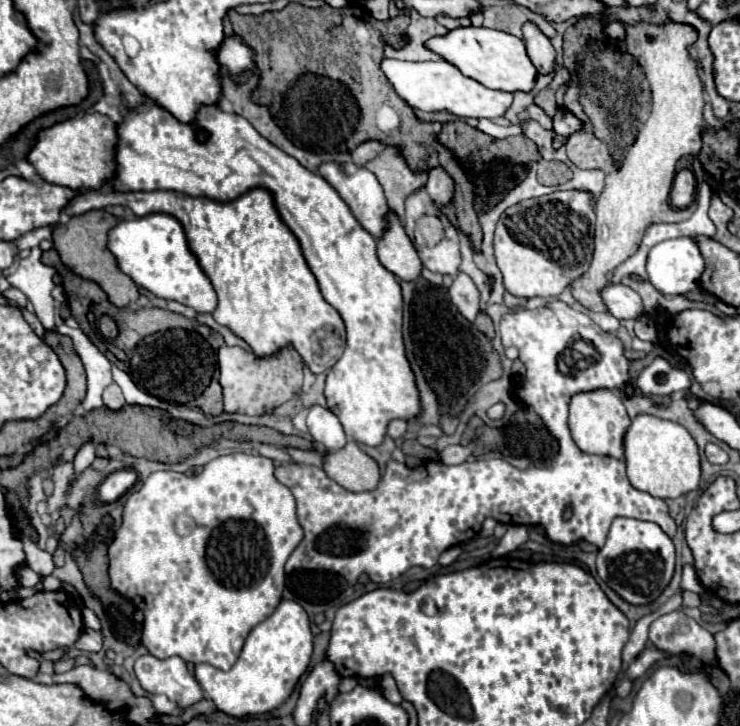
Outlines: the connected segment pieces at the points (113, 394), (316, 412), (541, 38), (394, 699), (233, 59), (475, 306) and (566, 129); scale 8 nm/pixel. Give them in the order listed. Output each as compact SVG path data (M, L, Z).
M112 383L112 387L108 387L108 389L104 391L102 399L104 399L104 405L106 405L110 411L120 411L120 409L126 405L124 395L122 395L122 391L120 391L120 387L118 387L116 383Z
M314 405L308 413L308 431L316 443L322 443L328 451L338 451L346 445L346 433L338 417L320 405Z
M528 21L522 28L524 43L528 49L528 57L536 65L540 75L550 75L556 71L556 49L552 47L550 39L539 30L536 24Z
M384 675L382 681L380 681L380 685L382 685L384 697L386 697L392 705L402 705L402 695L400 695L400 691L398 691L398 687L396 687L396 683L394 683L394 679L392 679L390 675Z
M226 37L224 45L218 49L218 61L224 69L232 73L234 79L244 81L254 67L254 51L246 43L242 43L240 37Z
M458 273L458 277L452 281L450 299L458 307L458 311L468 317L468 321L474 321L480 311L480 291L474 285L474 281L466 273Z
M558 107L554 113L554 131L562 137L570 137L584 129L584 123L566 107Z

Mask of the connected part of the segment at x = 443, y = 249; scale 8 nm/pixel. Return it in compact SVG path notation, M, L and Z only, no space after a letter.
M444 221L446 235L444 239L434 247L422 247L416 245L416 251L422 259L422 265L434 273L442 275L456 275L460 265L460 249L458 249L458 231L454 225Z

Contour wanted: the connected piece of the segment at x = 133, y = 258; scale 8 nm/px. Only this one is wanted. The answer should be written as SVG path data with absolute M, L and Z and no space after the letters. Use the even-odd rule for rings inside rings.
M156 213L142 219L120 221L108 233L108 249L116 255L122 273L130 275L138 287L148 289L156 297L180 301L198 313L214 313L218 307L216 291L188 249L184 229L174 217Z

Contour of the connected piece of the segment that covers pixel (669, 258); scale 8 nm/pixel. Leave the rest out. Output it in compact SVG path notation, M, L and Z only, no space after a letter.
M678 237L678 239L668 239L658 243L656 247L650 249L648 253L648 263L646 271L650 277L650 283L666 295L680 295L680 293L690 293L700 287L700 277L704 273L704 257L700 253L698 243L692 237Z

